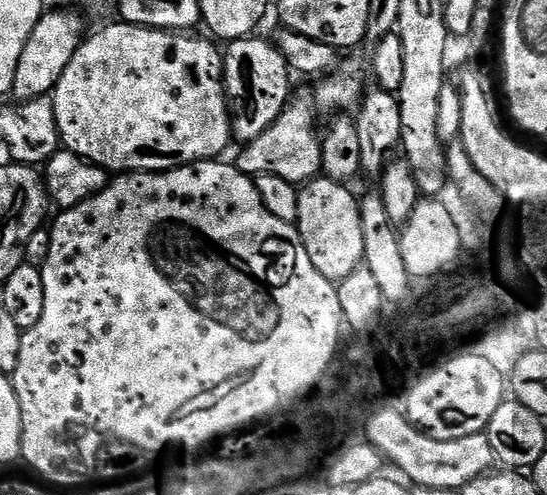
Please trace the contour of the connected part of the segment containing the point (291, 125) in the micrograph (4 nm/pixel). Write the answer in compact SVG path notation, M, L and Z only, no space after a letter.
M292 94L280 116L260 136L242 148L244 151L237 160L239 170L252 177L276 175L296 185L316 178L323 169L323 144L320 132L315 132L315 111L317 104L310 94Z

